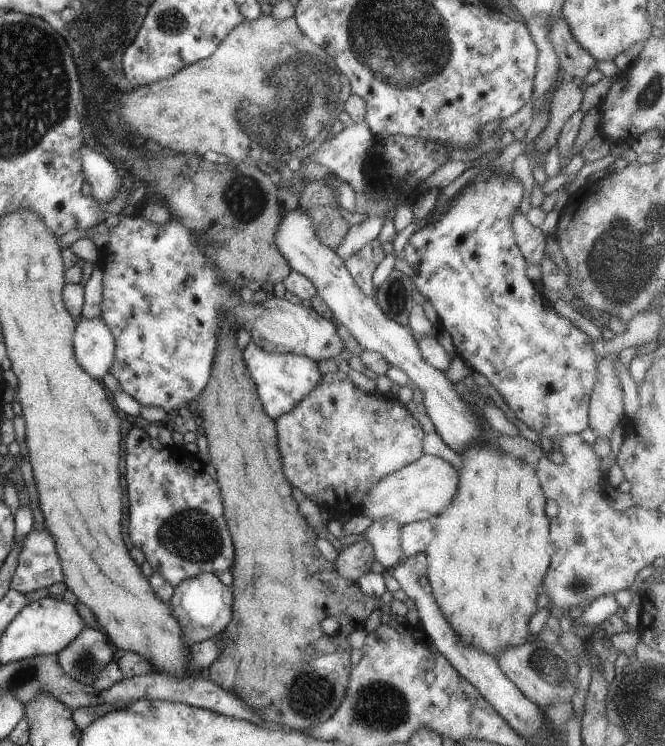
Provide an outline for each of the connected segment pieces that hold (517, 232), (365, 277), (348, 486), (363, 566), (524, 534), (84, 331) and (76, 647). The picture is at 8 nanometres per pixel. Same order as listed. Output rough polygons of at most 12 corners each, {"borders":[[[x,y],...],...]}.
{"borders":[[[519,210],[511,217],[515,242],[527,264],[539,266],[545,236]],[[375,238],[344,260],[365,296],[373,297],[371,275],[386,252]],[[338,370],[276,424],[283,474],[334,521],[417,460],[396,398]],[[365,537],[341,545],[336,571],[356,582],[369,572],[375,559]],[[478,441],[427,519],[428,589],[462,643],[532,640],[549,564],[533,469]],[[101,318],[79,319],[77,364],[95,380],[108,374],[114,338]],[[86,627],[56,655],[63,672],[91,685],[113,648]]]}

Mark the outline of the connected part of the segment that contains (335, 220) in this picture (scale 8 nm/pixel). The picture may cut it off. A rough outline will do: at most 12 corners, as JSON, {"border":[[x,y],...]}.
{"border":[[302,181],[297,207],[319,242],[334,250],[350,226],[332,187]]}

